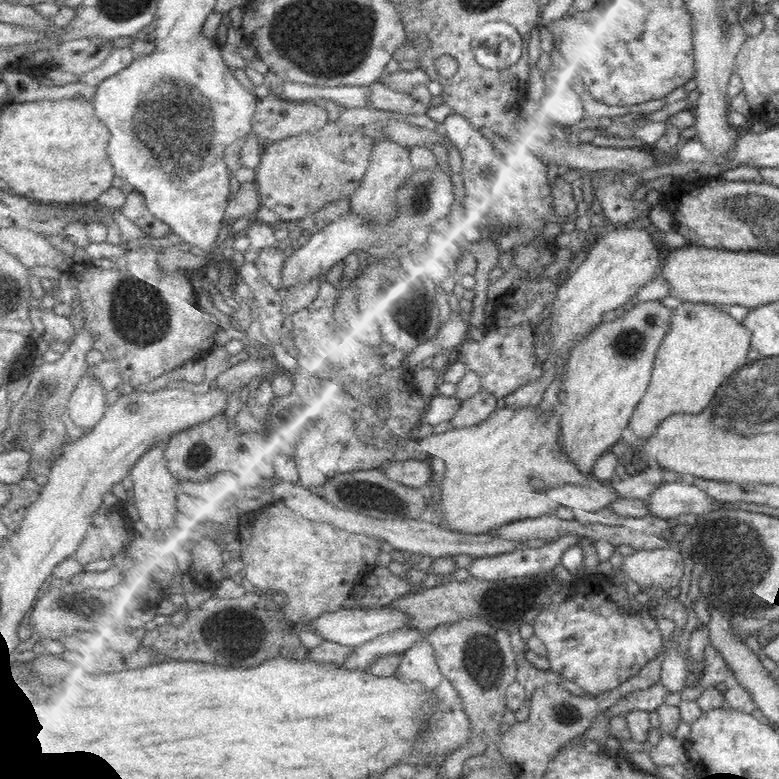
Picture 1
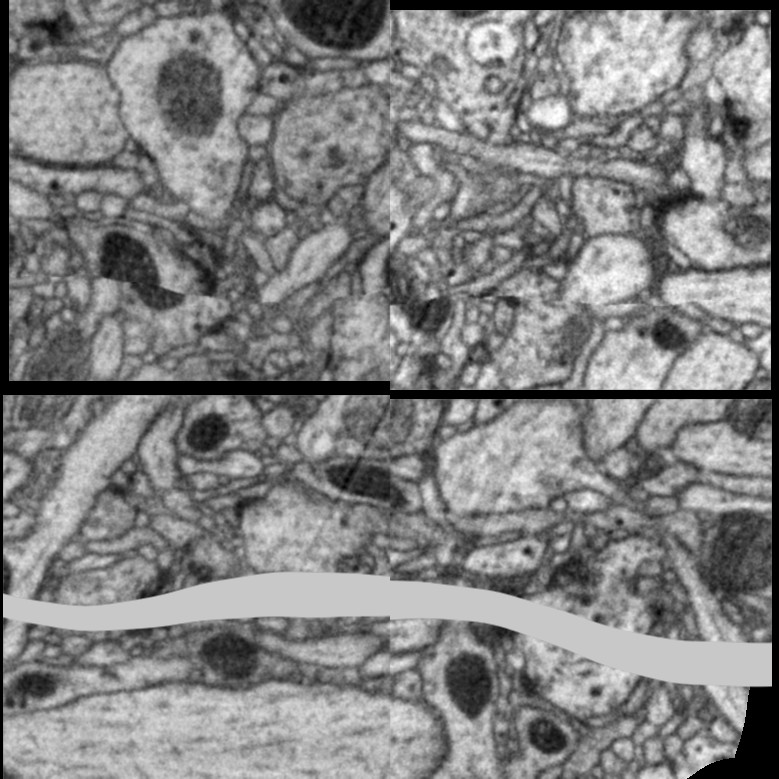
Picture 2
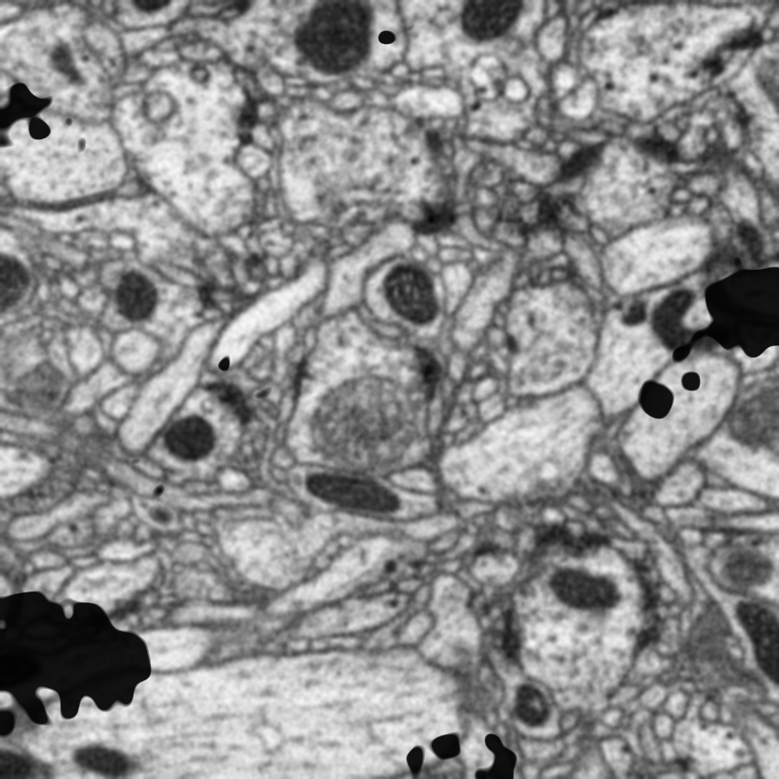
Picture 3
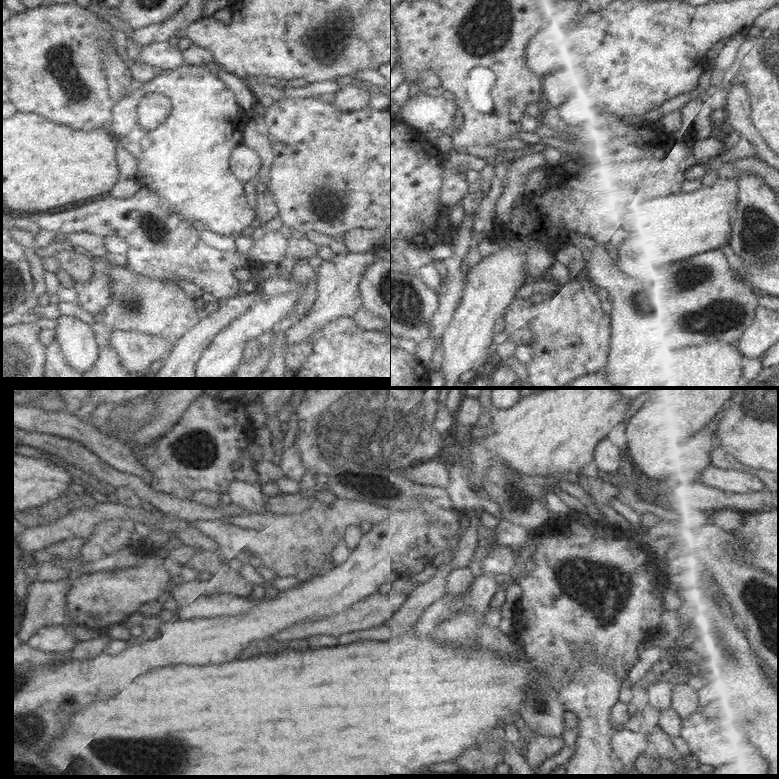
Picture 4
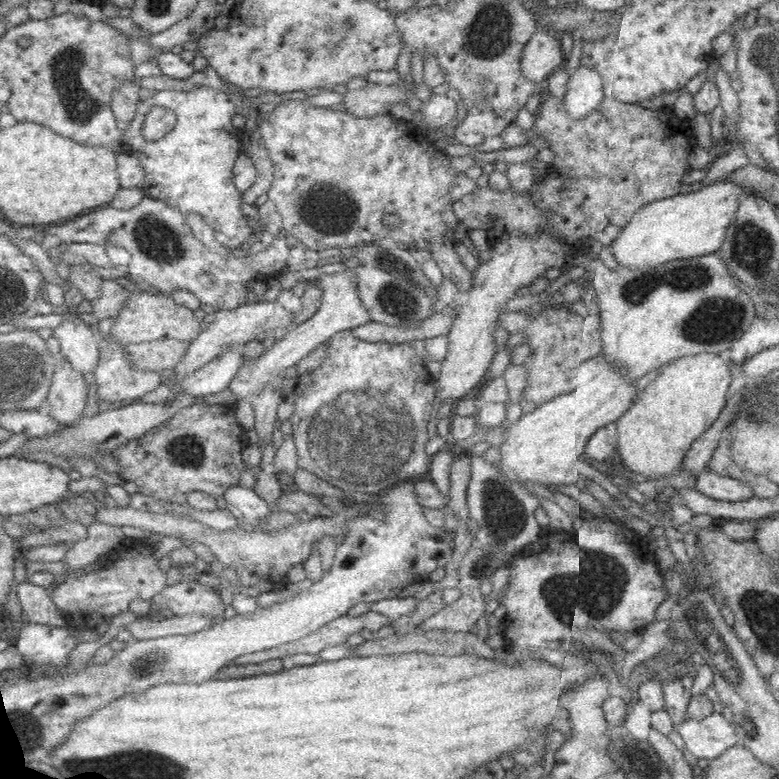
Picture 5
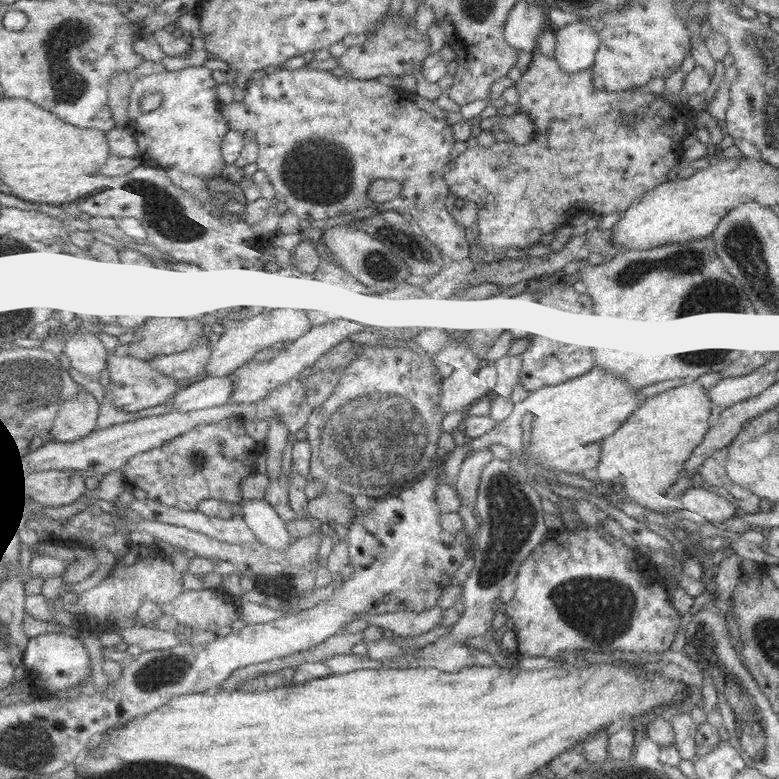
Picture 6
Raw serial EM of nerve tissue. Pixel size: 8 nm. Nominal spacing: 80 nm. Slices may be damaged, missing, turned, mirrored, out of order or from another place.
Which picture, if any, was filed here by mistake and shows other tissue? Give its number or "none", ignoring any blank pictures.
none

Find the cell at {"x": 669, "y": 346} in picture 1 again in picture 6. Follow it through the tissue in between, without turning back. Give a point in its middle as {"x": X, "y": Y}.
{"x": 640, "y": 462}

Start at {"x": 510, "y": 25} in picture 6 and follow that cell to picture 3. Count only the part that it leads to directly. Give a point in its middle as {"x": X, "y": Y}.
{"x": 550, "y": 41}

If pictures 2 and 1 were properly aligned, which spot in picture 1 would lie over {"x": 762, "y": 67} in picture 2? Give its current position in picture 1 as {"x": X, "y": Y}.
{"x": 776, "y": 62}

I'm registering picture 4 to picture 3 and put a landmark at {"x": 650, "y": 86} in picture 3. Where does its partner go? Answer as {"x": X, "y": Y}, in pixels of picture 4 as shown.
{"x": 641, "y": 83}

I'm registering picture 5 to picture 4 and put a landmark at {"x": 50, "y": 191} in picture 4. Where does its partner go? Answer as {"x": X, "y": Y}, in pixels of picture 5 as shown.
{"x": 54, "y": 202}

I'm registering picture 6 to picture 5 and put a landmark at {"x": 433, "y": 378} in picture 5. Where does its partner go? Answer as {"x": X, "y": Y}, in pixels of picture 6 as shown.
{"x": 444, "y": 381}

